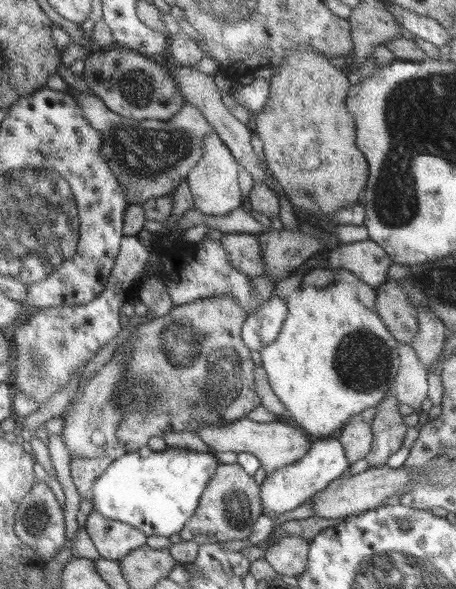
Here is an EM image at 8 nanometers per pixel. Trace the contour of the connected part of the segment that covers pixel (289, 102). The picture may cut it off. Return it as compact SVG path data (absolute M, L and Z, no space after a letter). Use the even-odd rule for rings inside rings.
M299 45L297 49L293 49L291 53L287 53L281 63L276 66L276 69L276 74L269 79L270 89L268 101L266 105L264 105L262 111L258 112L256 119L254 119L254 127L256 127L256 130L253 132L258 134L263 141L263 159L265 159L269 173L278 179L278 183L282 185L281 189L285 191L285 195L292 205L311 215L314 215L314 213L322 213L324 217L329 219L335 211L338 211L343 207L352 207L358 202L358 195L365 190L369 178L368 162L365 160L364 154L356 149L356 143L354 143L354 118L352 118L352 115L348 115L348 110L346 110L345 99L347 91L351 86L350 82L348 82L348 77L346 76L348 69L336 68L328 62L328 57L318 53L309 45Z

